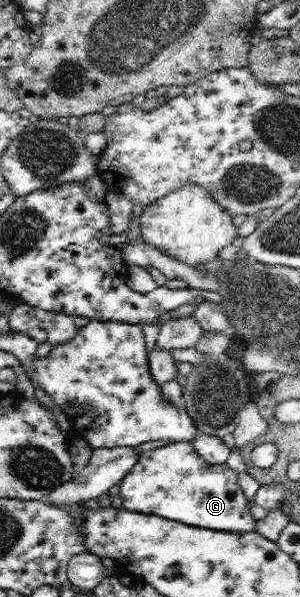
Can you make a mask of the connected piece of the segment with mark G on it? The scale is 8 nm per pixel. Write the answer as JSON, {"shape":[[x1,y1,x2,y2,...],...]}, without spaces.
{"shape":[[191,441,172,442,142,452,140,462,118,485,121,506,130,512,163,516,215,531,252,530,255,520,238,484,238,474,227,462,212,464,206,461,194,450]]}

